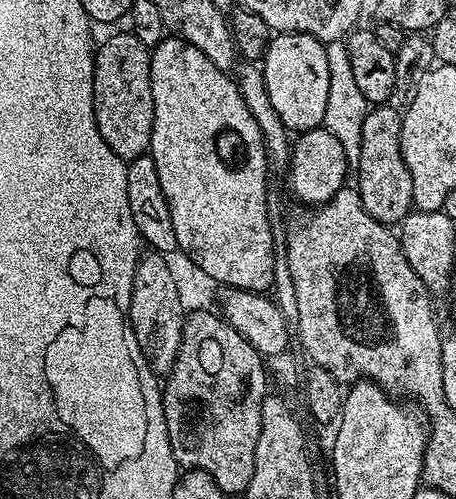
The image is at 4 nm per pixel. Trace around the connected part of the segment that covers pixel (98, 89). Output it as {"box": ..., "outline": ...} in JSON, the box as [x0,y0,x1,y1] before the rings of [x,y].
{"box":[93,31,153,162],"outline":[[[130,31],[115,33],[103,46],[95,49],[93,71],[93,103],[101,139],[113,147],[122,161],[129,162],[150,150],[153,135],[153,87],[151,86],[151,49]]]}

